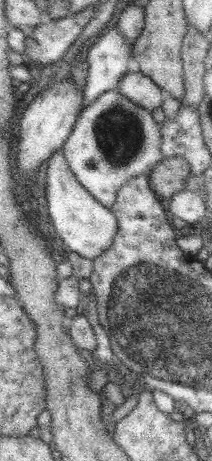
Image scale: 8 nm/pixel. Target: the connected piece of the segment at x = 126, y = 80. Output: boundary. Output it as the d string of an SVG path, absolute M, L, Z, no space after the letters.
M126 72L116 88L132 103L149 112L160 107L166 95L149 77L140 72Z

